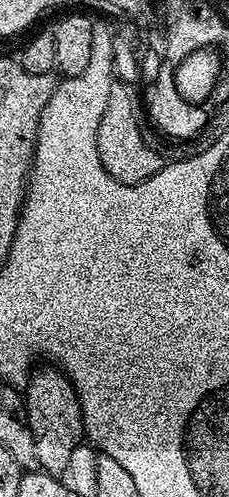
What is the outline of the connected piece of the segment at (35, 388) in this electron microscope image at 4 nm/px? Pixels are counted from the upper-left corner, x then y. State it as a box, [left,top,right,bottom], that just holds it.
[24,367,85,478]

